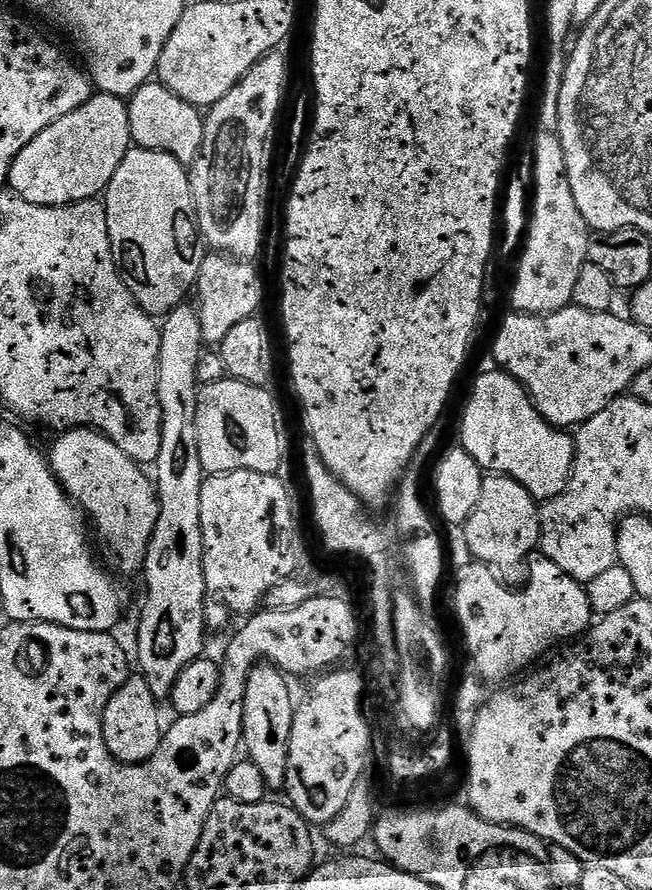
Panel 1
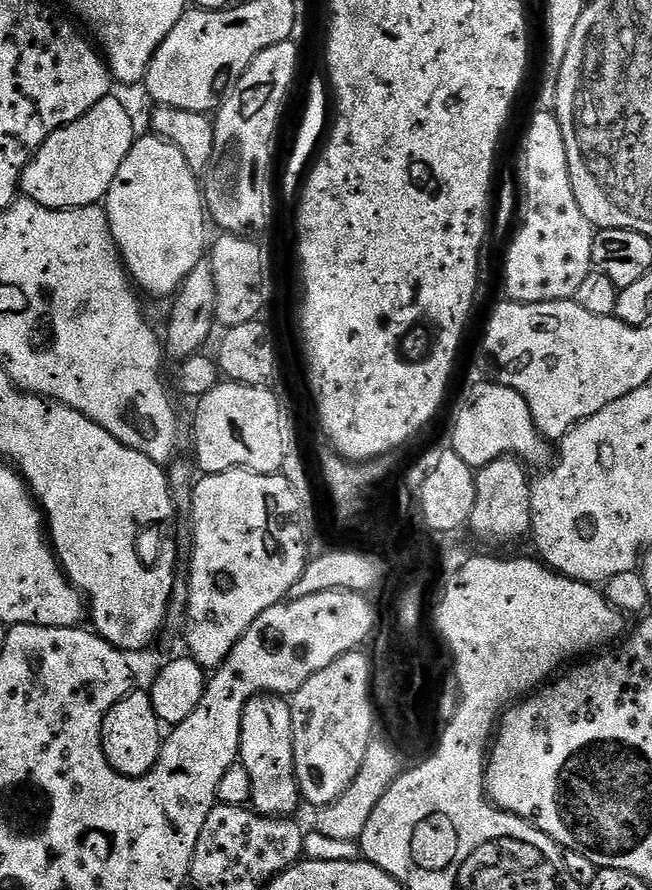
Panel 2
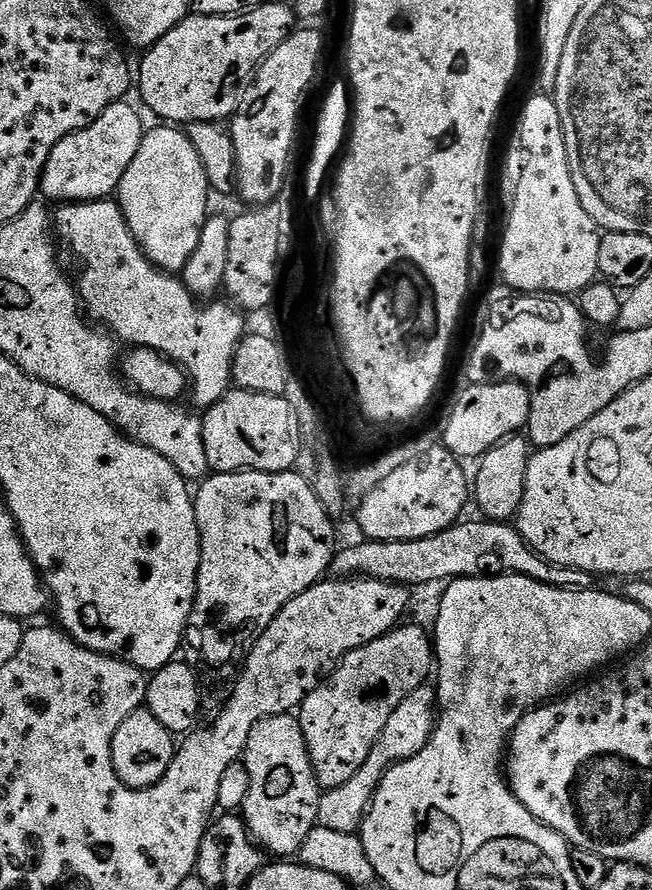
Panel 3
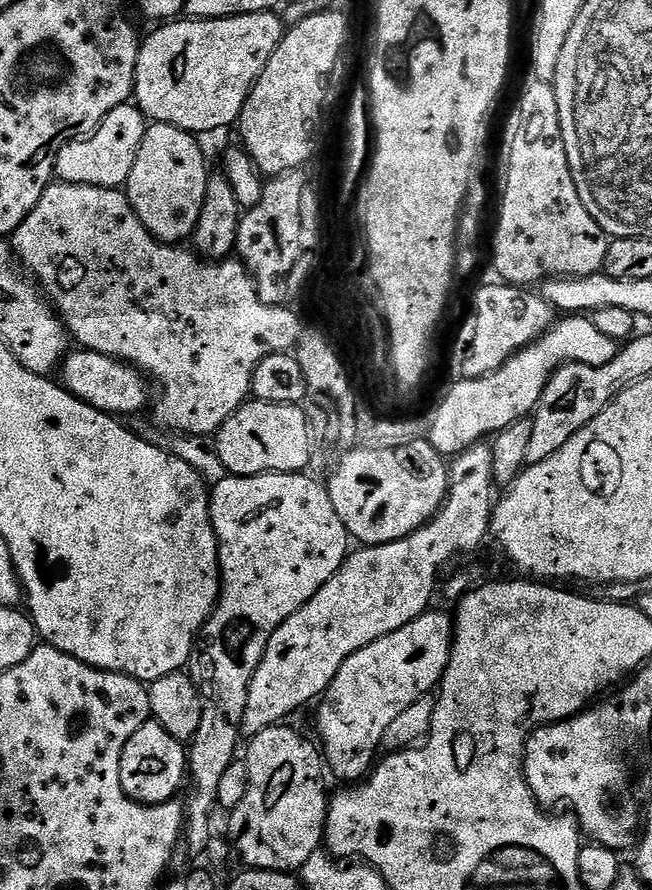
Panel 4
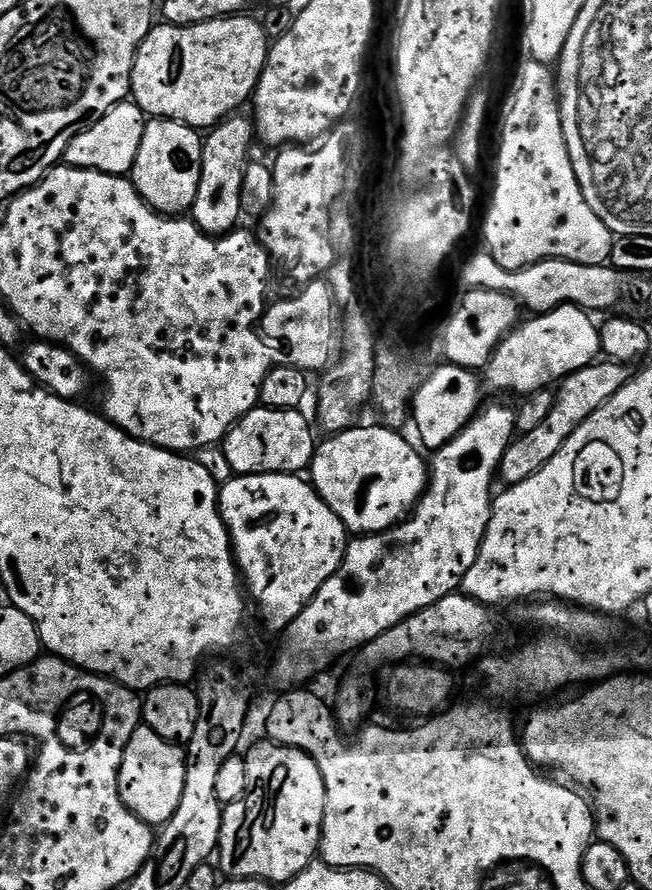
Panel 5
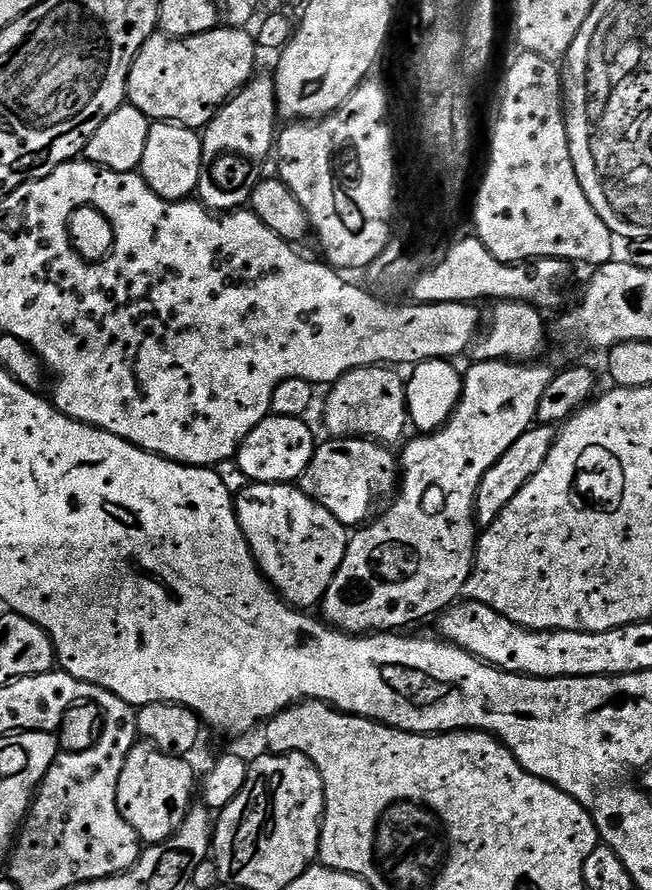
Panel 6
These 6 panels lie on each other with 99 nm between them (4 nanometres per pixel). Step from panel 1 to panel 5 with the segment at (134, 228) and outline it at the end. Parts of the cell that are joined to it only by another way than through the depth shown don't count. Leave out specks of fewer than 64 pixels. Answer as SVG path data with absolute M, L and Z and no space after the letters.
M152 118L145 123L142 134L142 146L138 148L138 158L130 173L133 186L138 194L155 212L173 218L192 211L192 203L198 198L198 182L202 178L202 150L204 142L201 133L189 124L180 124L176 120Z

